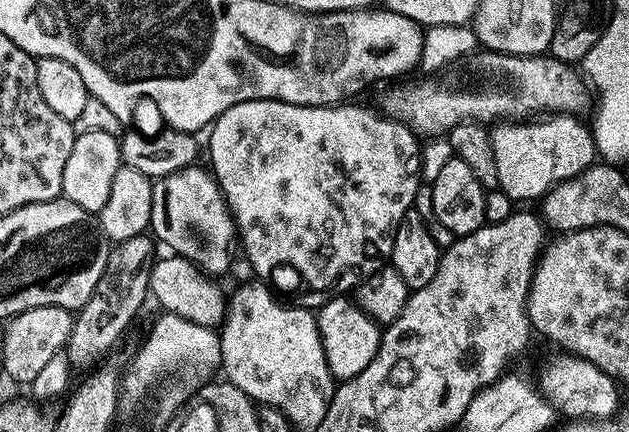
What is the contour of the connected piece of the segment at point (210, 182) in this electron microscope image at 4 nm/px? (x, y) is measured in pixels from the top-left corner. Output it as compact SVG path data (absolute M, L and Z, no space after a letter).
M201 165L184 167L170 175L162 175L154 182L151 197L152 234L169 246L174 255L180 255L210 277L218 277L229 267L229 250L235 247L233 214L225 204L225 197L217 180Z

